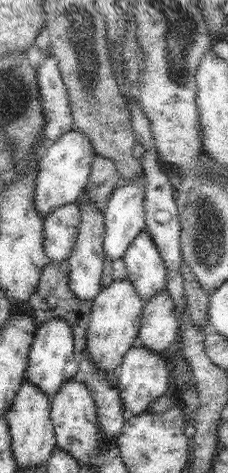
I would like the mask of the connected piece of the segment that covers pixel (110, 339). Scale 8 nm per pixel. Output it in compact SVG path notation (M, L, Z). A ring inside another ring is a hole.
M113 280L107 288L102 288L92 302L92 314L87 328L85 351L91 355L93 363L108 374L123 363L125 353L138 341L142 311L145 300L137 293L131 280Z

